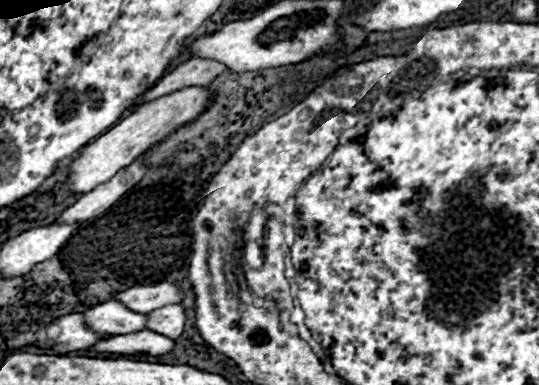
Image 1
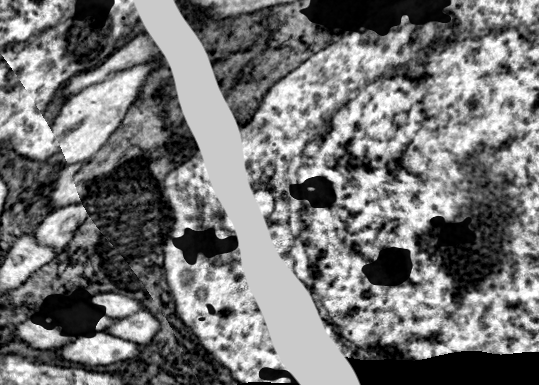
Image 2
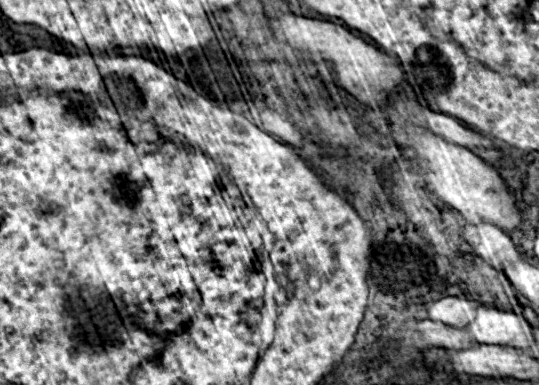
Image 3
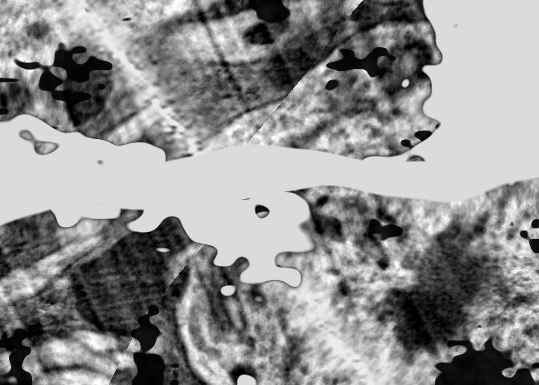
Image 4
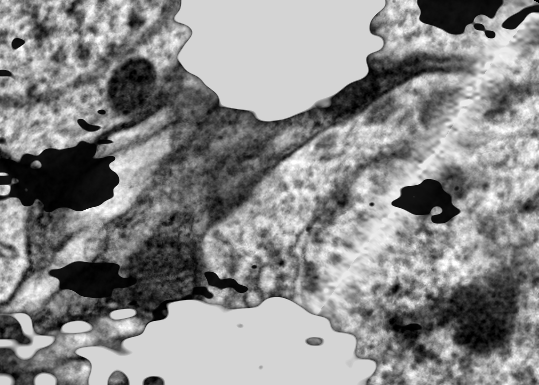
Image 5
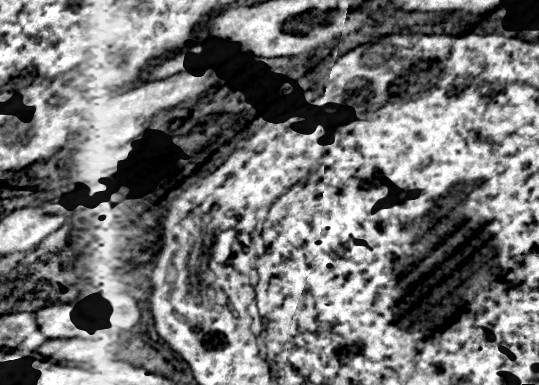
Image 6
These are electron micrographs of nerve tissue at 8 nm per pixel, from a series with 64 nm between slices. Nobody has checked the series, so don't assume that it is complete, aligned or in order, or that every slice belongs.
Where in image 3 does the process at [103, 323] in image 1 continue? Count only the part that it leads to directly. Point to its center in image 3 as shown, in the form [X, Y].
[492, 326]

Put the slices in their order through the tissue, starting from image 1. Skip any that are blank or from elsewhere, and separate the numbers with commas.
1, 6, 4, 2, 5, 3

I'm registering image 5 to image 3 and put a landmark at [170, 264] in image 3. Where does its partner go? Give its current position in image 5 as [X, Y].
[406, 259]

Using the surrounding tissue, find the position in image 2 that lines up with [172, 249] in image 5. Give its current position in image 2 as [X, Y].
[132, 194]

